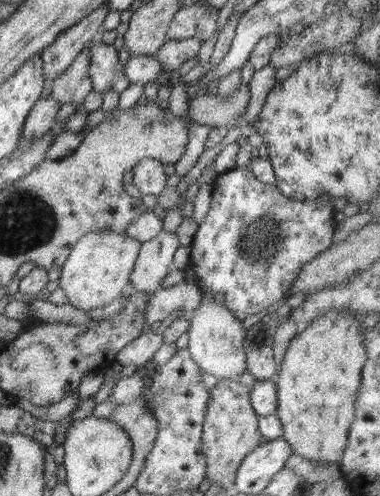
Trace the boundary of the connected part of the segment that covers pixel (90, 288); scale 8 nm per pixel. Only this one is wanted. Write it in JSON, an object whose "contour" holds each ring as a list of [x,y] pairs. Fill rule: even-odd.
{"contour":[[[99,231],[84,234],[76,242],[76,245],[72,246],[67,260],[61,267],[59,287],[64,290],[70,304],[86,313],[90,309],[96,309],[96,307],[112,307],[114,301],[121,298],[130,286],[130,274],[134,269],[140,246],[141,243],[137,239],[128,237],[125,232]]]}

